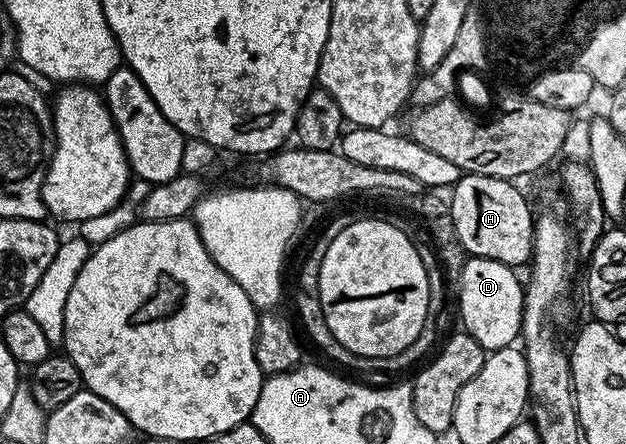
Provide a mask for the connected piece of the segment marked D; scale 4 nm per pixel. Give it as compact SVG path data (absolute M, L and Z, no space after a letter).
M469 256L464 270L460 273L460 317L464 320L463 328L486 351L507 349L512 341L521 336L524 323L524 285L516 278L517 270L510 265L503 265L494 259Z

